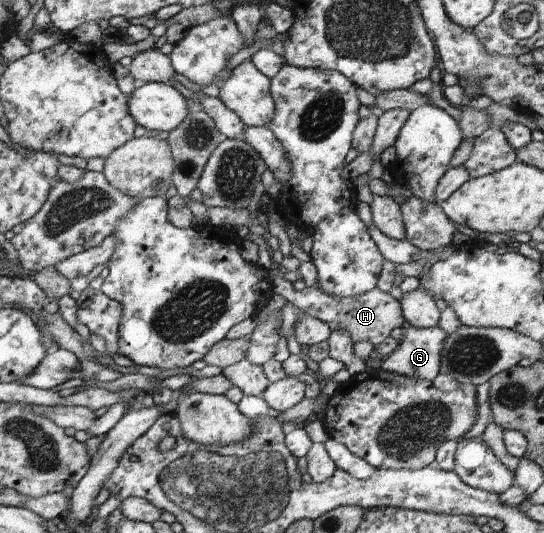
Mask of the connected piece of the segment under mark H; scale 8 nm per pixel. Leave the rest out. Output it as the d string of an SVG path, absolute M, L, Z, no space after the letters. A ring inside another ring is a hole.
M272 276L272 283L273 292L281 294L286 301L292 302L306 314L325 321L331 331L339 330L342 327L344 331L348 332L354 343L367 340L376 347L390 336L392 330L401 327L405 322L399 300L377 287L359 296L336 297L322 291L317 286L305 287L303 290L297 291L292 282L280 277Z

